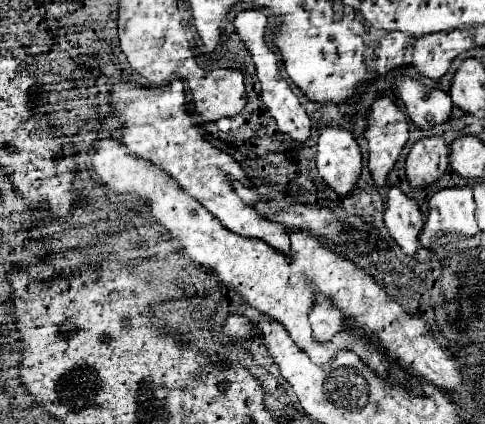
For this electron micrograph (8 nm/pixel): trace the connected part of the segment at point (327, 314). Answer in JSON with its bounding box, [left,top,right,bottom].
[310,297,342,341]

